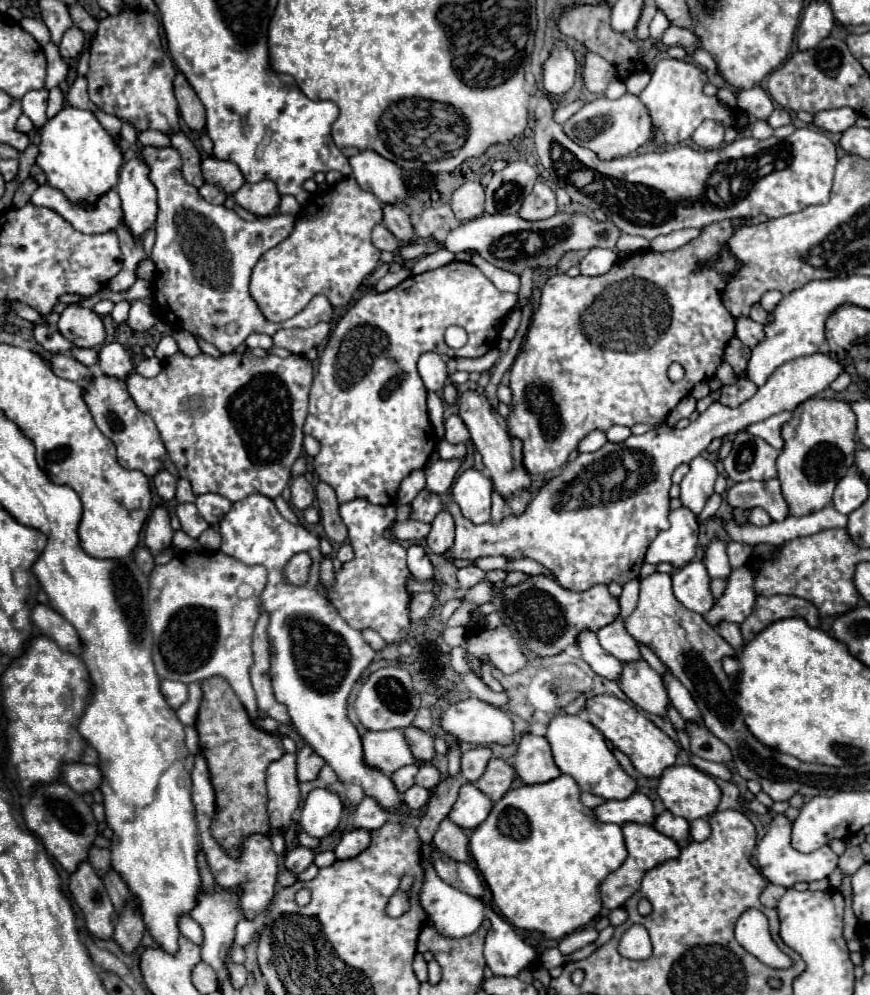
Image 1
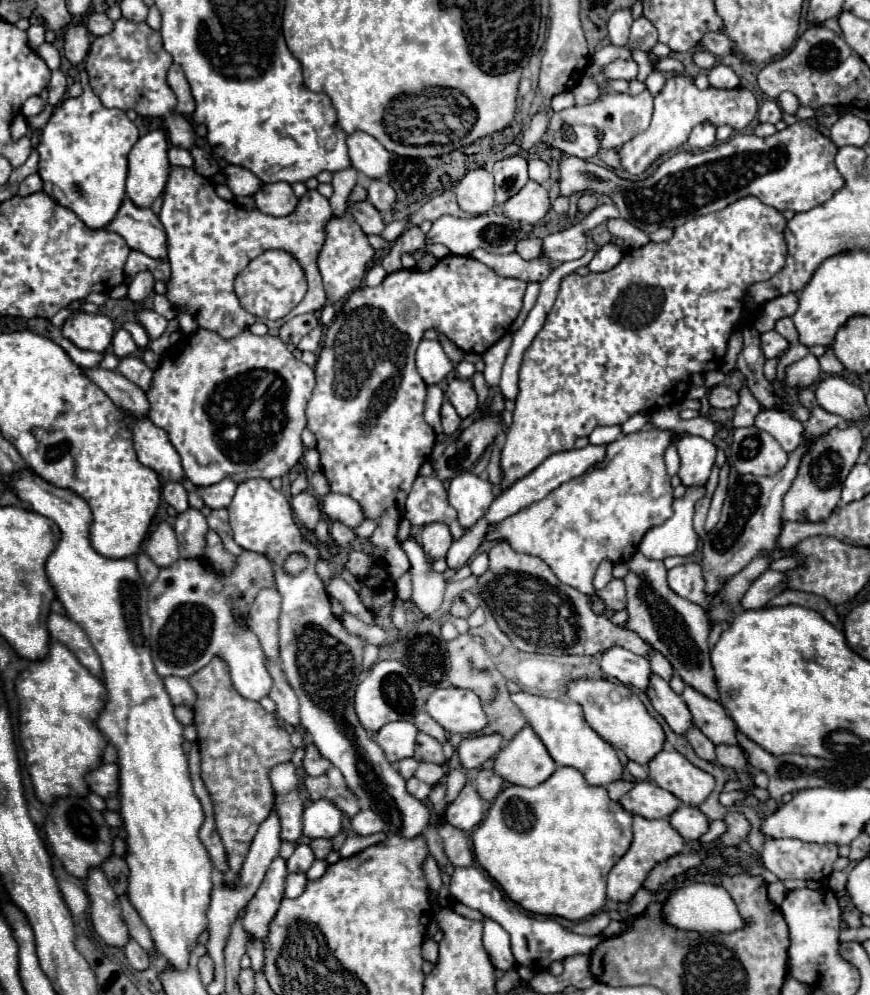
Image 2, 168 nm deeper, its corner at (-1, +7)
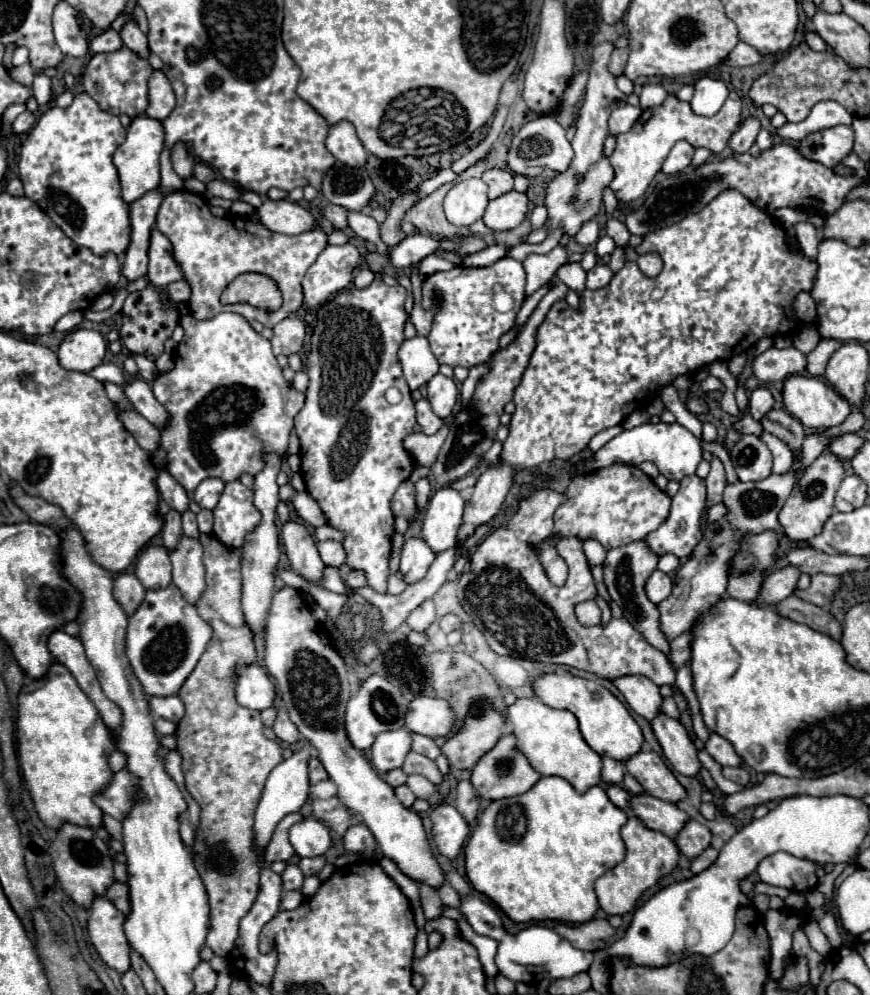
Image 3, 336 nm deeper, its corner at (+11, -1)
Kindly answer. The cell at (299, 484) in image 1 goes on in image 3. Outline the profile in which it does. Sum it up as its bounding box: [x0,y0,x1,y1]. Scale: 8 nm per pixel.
[281,520,325,584]

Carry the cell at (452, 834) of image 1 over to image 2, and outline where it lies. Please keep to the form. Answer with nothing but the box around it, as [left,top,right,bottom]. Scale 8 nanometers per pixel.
[439,824,473,866]

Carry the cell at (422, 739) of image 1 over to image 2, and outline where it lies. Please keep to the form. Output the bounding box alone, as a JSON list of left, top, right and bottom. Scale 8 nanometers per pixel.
[415,732,445,764]

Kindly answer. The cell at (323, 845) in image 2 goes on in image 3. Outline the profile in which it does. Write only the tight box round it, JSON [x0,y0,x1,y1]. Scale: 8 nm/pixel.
[299,856,327,876]

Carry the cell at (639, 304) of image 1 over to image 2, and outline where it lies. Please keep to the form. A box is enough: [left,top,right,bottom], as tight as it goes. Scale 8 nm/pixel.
[501,196,787,490]

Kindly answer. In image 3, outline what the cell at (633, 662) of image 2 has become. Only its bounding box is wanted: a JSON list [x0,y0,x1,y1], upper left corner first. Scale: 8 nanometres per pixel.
[613,676,663,722]

